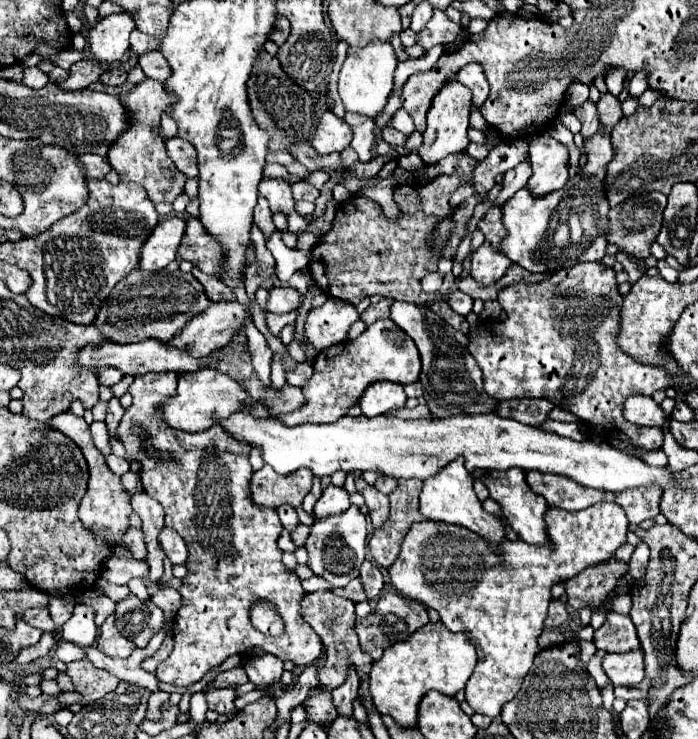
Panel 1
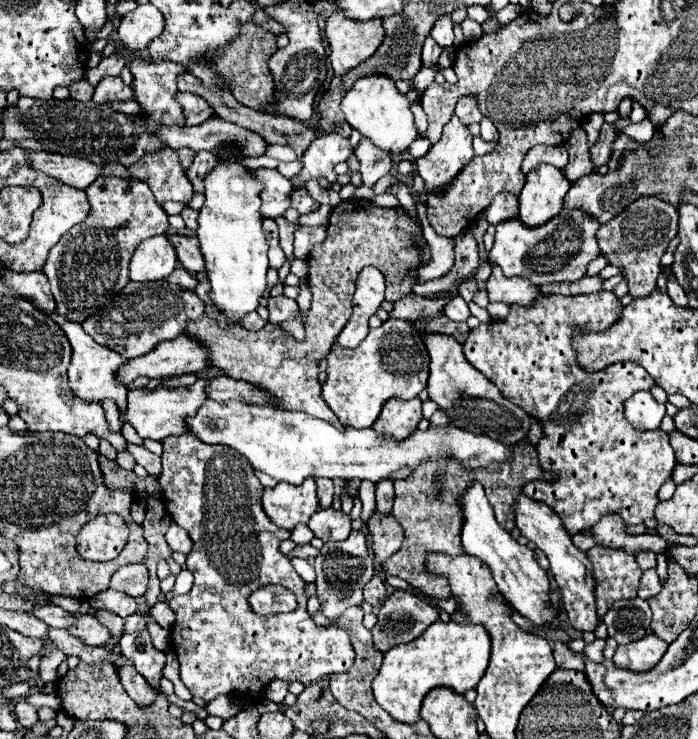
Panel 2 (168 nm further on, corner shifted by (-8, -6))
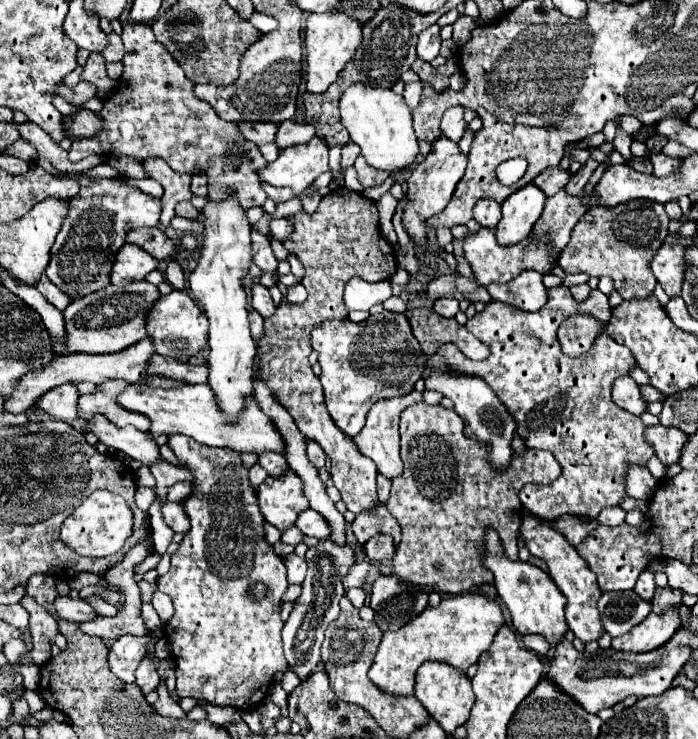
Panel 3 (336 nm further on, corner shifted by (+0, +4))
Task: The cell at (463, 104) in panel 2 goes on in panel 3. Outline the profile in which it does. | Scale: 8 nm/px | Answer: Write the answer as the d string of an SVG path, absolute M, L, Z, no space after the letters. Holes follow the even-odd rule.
M455 106L455 108L447 110L447 114L441 120L441 132L451 142L461 140L461 136L465 134L465 120L463 120L463 108L461 106Z

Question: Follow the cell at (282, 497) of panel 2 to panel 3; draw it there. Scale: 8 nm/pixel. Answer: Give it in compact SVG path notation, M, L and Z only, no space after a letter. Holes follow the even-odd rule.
M287 470L287 478L267 476L267 480L257 488L261 514L271 526L285 530L295 524L303 510L307 510L307 498L303 498L301 484L303 482L299 482L297 474Z

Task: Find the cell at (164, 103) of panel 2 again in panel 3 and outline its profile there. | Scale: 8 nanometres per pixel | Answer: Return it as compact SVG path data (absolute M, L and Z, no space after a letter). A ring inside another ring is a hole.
M123 20L123 44L125 44L125 58L123 58L123 74L121 82L115 88L115 94L103 100L103 108L97 112L101 118L101 128L89 136L79 138L73 142L69 150L71 160L83 160L89 154L105 154L105 156L129 156L133 160L147 160L147 158L161 158L165 160L175 172L189 172L189 174L205 174L209 180L209 200L219 202L225 192L233 192L239 200L239 206L251 208L261 206L267 200L267 194L261 190L261 180L257 170L261 170L267 162L261 156L259 148L245 140L237 128L237 122L227 122L217 116L217 112L201 98L193 94L193 82L185 78L183 68L173 60L167 48L157 42L151 26L147 22L131 22Z

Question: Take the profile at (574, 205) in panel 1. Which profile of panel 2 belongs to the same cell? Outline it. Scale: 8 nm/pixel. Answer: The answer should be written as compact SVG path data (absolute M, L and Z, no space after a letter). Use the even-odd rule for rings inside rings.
M563 208L555 218L537 228L529 228L517 216L497 224L495 244L487 256L501 266L507 276L521 276L533 284L573 282L587 272L587 264L601 252L595 240L601 222L581 208Z

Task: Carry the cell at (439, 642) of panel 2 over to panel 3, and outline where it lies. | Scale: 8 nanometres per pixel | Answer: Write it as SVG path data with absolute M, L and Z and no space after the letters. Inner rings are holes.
M467 592L445 596L439 606L427 606L401 630L383 632L383 640L377 650L375 664L369 670L369 678L389 694L411 696L415 686L415 672L423 662L437 660L465 672L491 646L497 630L505 622L507 620L503 616L501 604L485 594Z

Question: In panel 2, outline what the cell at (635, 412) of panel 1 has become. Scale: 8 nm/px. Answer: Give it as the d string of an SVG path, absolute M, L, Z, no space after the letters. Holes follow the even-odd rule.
M637 392L625 402L625 418L635 430L657 430L665 416L665 404L659 404L651 392Z

